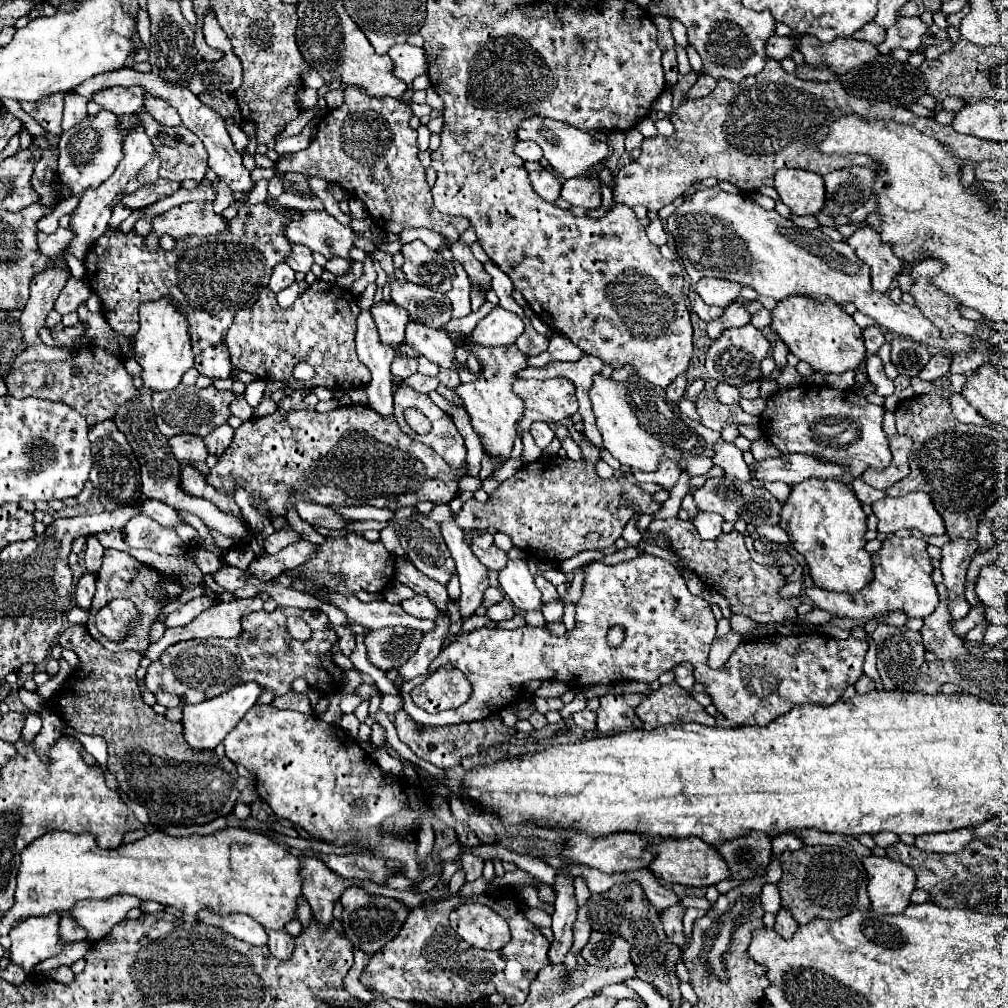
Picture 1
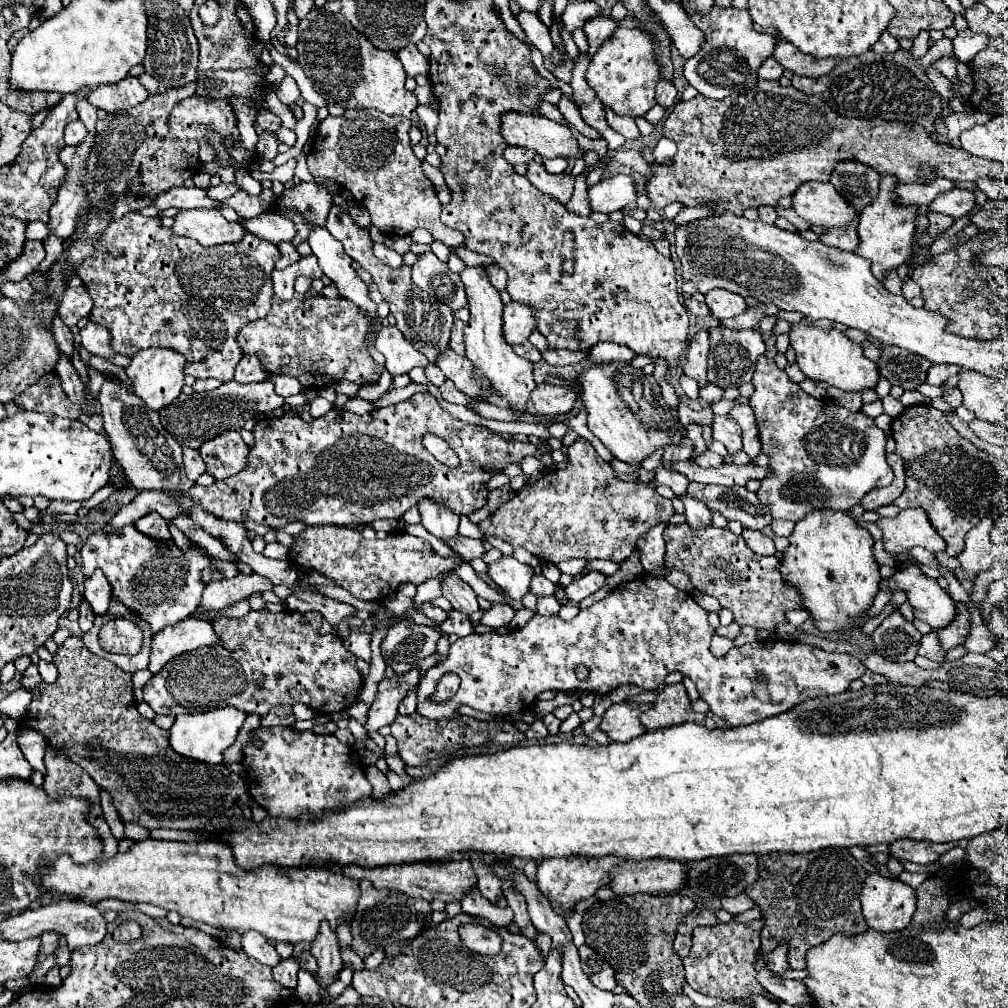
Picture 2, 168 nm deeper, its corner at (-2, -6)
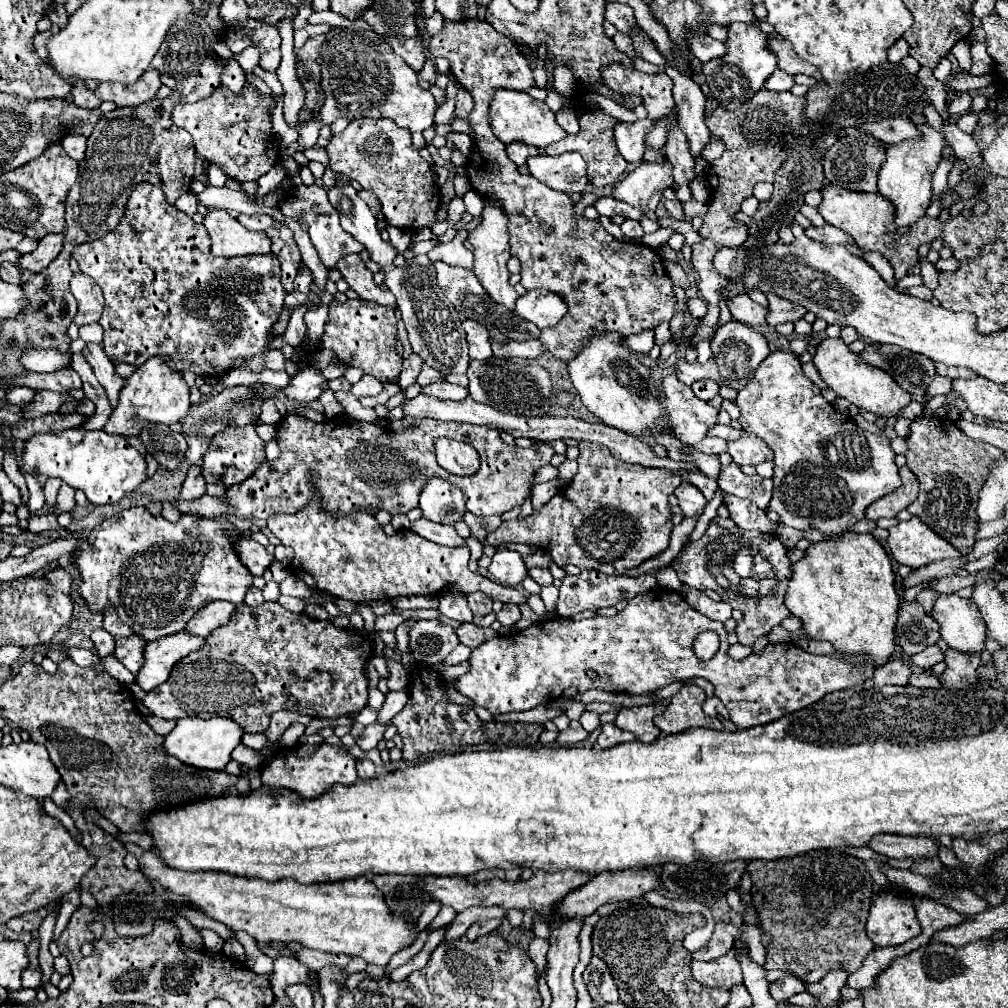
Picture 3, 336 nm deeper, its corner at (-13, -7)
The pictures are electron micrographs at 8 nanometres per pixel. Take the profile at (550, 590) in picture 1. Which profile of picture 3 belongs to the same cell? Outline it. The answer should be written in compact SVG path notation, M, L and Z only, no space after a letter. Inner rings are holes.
M530 568L530 570L528 570L528 574L530 574L530 576L532 576L540 586L552 584L552 580L554 580L548 568Z

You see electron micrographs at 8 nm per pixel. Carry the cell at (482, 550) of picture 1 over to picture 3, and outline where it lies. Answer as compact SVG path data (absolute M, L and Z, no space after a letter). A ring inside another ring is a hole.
M418 518L416 522L412 522L410 530L416 532L418 536L422 536L430 542L442 544L442 546L464 546L466 544L466 540L460 538L452 526L436 524L436 522L430 522L426 518Z

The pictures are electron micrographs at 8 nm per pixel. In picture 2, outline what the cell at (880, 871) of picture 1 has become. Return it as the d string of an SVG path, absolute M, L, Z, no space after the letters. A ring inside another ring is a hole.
M879 873L867 875L859 899L867 925L883 933L909 927L917 901L911 885Z

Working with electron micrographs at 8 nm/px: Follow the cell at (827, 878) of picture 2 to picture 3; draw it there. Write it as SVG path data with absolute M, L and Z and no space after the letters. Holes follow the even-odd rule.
M828 848L828 850L808 852L804 856L790 856L790 858L784 858L784 860L752 860L746 866L746 870L752 876L752 890L750 890L750 894L752 894L752 900L754 900L754 908L756 908L758 916L760 916L760 920L762 920L764 932L768 932L768 936L772 936L772 944L768 944L768 948L766 948L766 962L764 962L766 970L776 970L776 968L790 970L798 978L802 978L804 982L812 984L812 982L818 982L830 970L856 972L862 966L862 960L874 948L872 940L866 936L866 918L868 918L868 910L870 910L870 904L872 904L872 878L870 878L870 874L868 874L868 870L866 870L866 866L864 866L862 860L852 858L846 852L842 852L842 850Z

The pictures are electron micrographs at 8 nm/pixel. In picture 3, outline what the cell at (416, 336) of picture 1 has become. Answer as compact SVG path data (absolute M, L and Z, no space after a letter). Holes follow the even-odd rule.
M490 358L484 362L472 360L468 366L468 380L470 380L470 396L480 402L488 404L500 412L512 412L516 416L544 416L552 406L552 378L548 370L542 366L532 366L520 358Z

